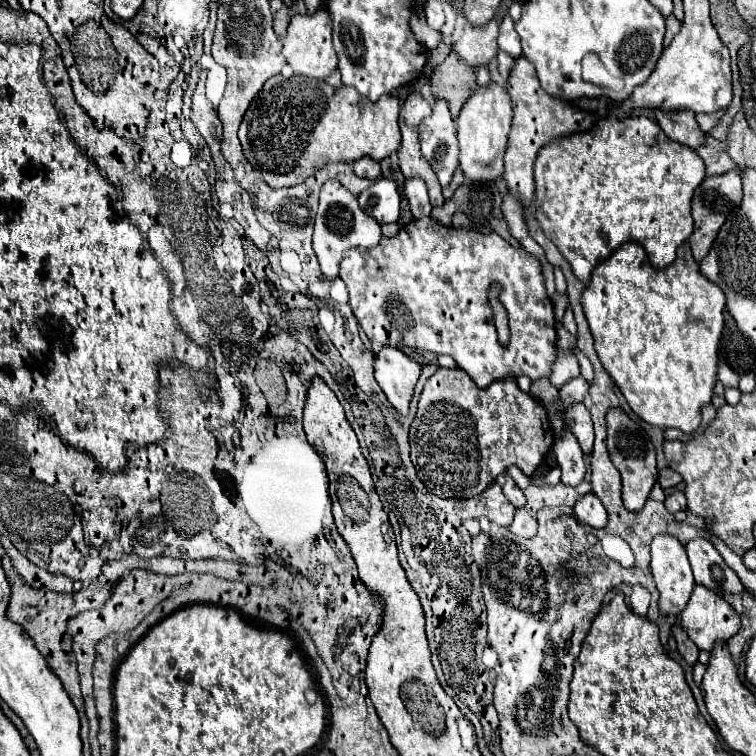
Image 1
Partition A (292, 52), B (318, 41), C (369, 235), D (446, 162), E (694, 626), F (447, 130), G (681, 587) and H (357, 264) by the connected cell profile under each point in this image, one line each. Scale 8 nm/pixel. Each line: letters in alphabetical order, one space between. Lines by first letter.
A B
C
D F
E
G
H

